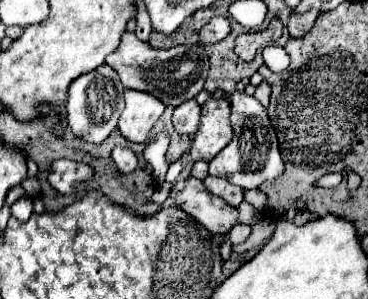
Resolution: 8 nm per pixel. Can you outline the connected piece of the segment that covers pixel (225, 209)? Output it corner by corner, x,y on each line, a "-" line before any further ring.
187,178
187,186
183,192
175,196
177,206
193,216
201,226
205,226
211,234
227,234
239,218
239,210
219,200
197,178

